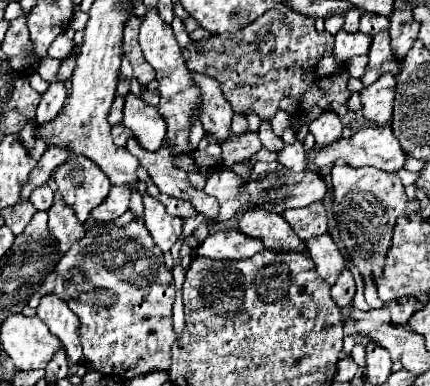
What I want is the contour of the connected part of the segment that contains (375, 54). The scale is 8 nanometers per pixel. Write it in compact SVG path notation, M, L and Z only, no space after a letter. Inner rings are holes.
M381 31L373 37L373 45L369 51L369 67L365 71L365 75L361 77L363 85L367 87L369 83L377 81L381 75L385 73L399 73L399 59L395 57L393 49L391 49L391 37L387 31Z

